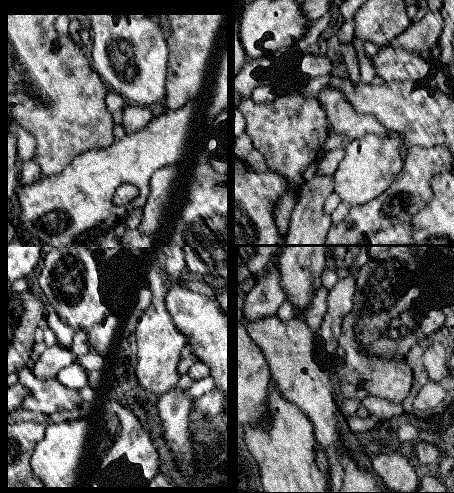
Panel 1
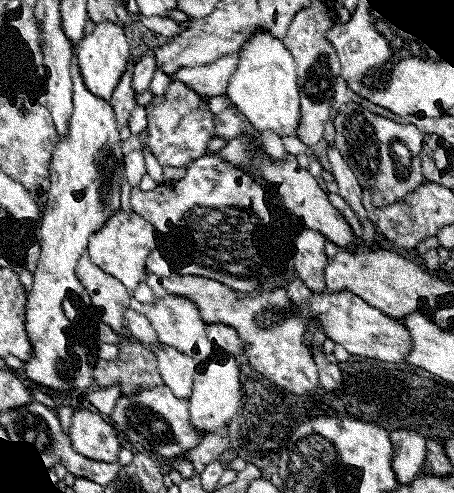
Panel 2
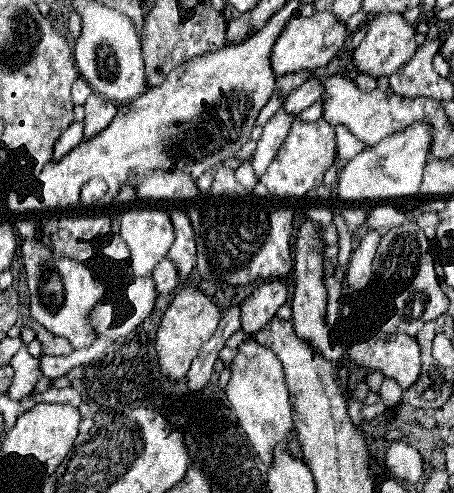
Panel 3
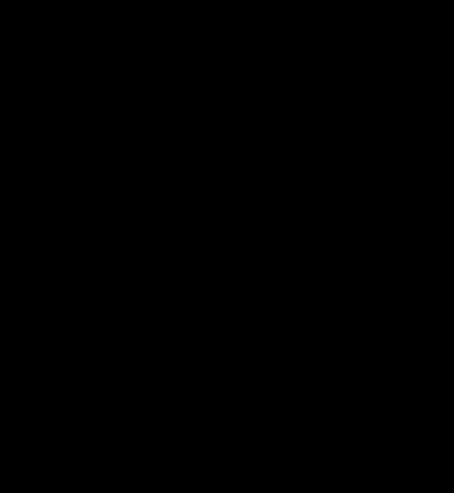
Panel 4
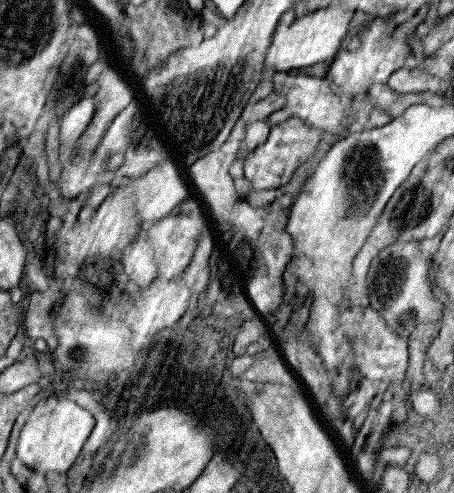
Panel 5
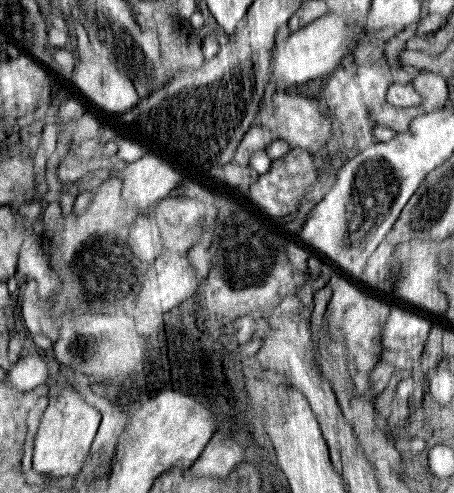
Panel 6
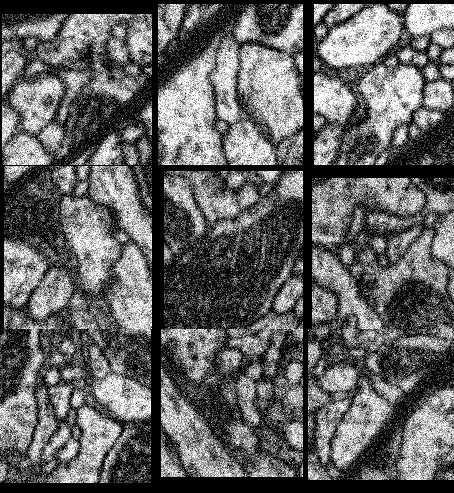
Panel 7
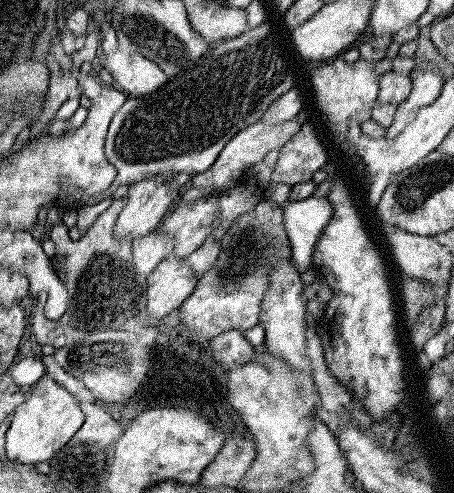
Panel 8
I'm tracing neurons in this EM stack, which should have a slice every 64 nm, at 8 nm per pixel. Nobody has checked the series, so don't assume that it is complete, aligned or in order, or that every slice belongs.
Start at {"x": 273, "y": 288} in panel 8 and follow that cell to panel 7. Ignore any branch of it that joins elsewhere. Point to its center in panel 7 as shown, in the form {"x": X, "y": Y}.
{"x": 205, "y": 458}

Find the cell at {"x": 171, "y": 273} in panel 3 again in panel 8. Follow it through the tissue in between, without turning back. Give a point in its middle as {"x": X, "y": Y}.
{"x": 204, "y": 258}

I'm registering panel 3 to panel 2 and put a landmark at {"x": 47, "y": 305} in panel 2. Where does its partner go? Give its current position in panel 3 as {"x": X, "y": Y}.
{"x": 74, "y": 166}

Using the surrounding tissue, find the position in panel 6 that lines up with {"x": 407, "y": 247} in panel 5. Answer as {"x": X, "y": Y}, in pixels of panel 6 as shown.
{"x": 417, "y": 250}

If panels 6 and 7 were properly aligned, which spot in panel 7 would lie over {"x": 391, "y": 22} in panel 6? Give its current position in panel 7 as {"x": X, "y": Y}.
{"x": 432, "y": 19}

